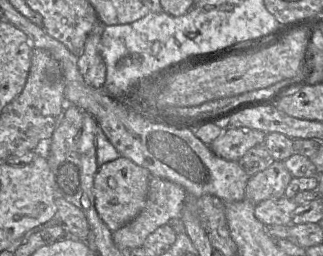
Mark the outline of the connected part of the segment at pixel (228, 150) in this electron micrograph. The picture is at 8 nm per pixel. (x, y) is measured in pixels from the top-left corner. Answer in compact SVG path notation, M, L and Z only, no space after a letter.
M226 128L221 136L215 139L210 149L228 161L238 162L245 153L260 144L264 144L267 133L248 128Z

